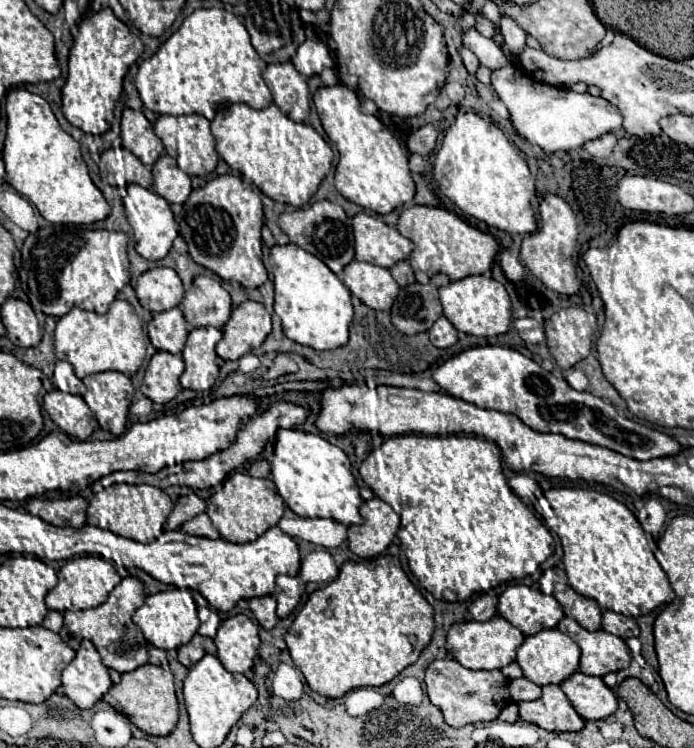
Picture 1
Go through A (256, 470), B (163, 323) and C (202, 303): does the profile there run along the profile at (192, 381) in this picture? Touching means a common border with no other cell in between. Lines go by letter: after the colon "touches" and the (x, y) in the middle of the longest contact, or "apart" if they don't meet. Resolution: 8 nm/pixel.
A: apart
B: touches (185, 342)
C: touches (207, 326)

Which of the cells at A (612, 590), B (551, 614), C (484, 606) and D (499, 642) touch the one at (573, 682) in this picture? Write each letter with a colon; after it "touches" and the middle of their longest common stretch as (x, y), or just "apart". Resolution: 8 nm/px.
A: apart
B: apart
C: apart
D: apart

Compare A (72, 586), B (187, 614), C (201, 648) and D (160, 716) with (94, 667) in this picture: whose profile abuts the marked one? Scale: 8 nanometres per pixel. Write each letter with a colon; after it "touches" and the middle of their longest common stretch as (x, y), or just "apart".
A: apart
B: apart
C: apart
D: touches (112, 685)

